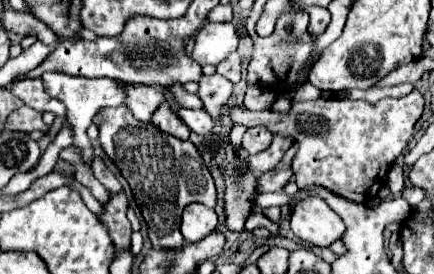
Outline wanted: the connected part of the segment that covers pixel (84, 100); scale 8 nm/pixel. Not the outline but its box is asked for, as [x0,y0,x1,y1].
[43,73,127,163]

